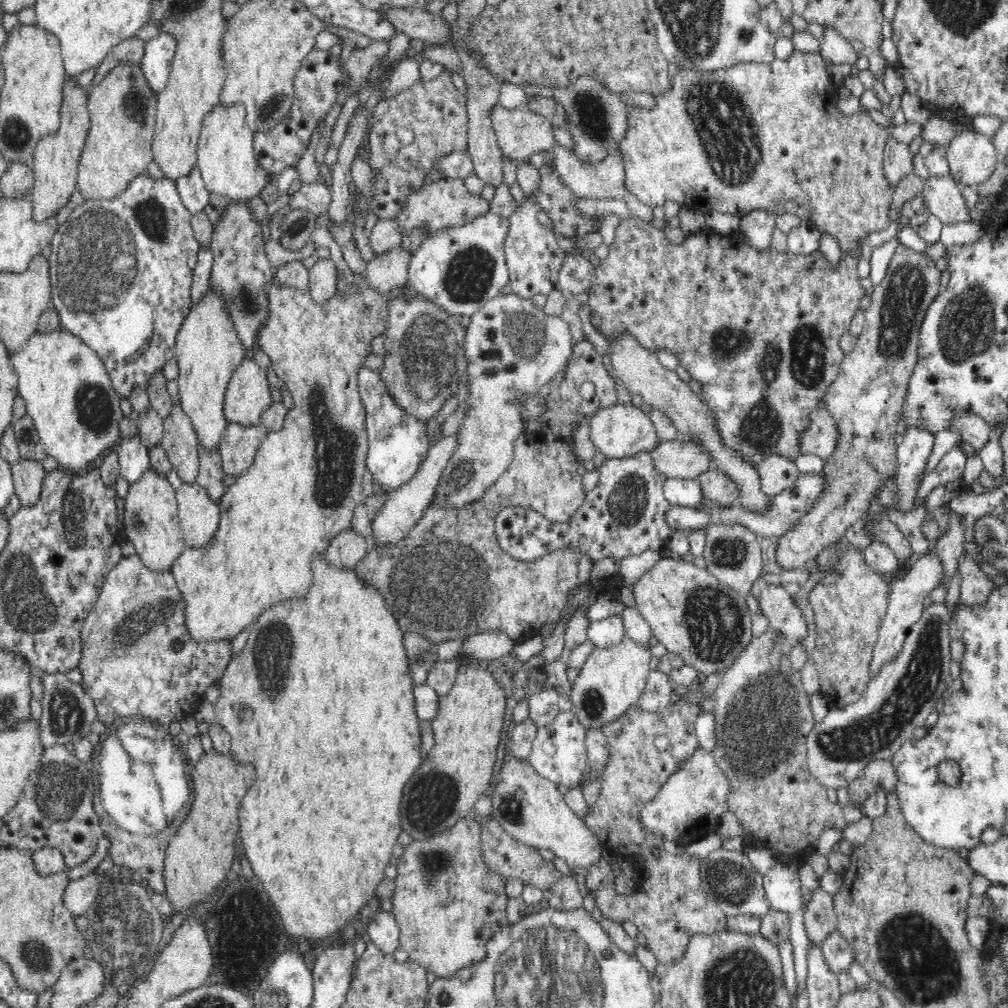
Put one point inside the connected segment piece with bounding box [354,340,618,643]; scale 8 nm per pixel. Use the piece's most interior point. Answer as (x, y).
(448, 576)

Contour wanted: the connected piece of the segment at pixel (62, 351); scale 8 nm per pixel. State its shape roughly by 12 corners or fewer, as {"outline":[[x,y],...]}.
{"outline":[[62,326],[9,357],[46,455],[78,472],[118,446],[121,398]]}

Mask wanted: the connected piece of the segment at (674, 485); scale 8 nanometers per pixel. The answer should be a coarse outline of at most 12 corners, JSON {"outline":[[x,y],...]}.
{"outline":[[667,478],[663,493],[672,506],[706,504],[697,479]]}

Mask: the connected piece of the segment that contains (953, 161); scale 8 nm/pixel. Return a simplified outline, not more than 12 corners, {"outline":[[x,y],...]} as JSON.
{"outline":[[967,129],[947,144],[952,177],[970,187],[999,161],[991,138]]}

